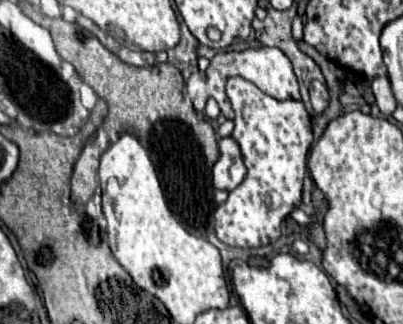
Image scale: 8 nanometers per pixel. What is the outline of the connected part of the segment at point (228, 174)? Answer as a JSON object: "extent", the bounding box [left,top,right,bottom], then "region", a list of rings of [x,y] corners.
{"extent":[213,138,247,190],"region":[[[231,138],[219,140],[219,158],[213,166],[213,188],[215,190],[235,190],[247,174],[247,168],[243,166],[239,146],[231,142]]]}

